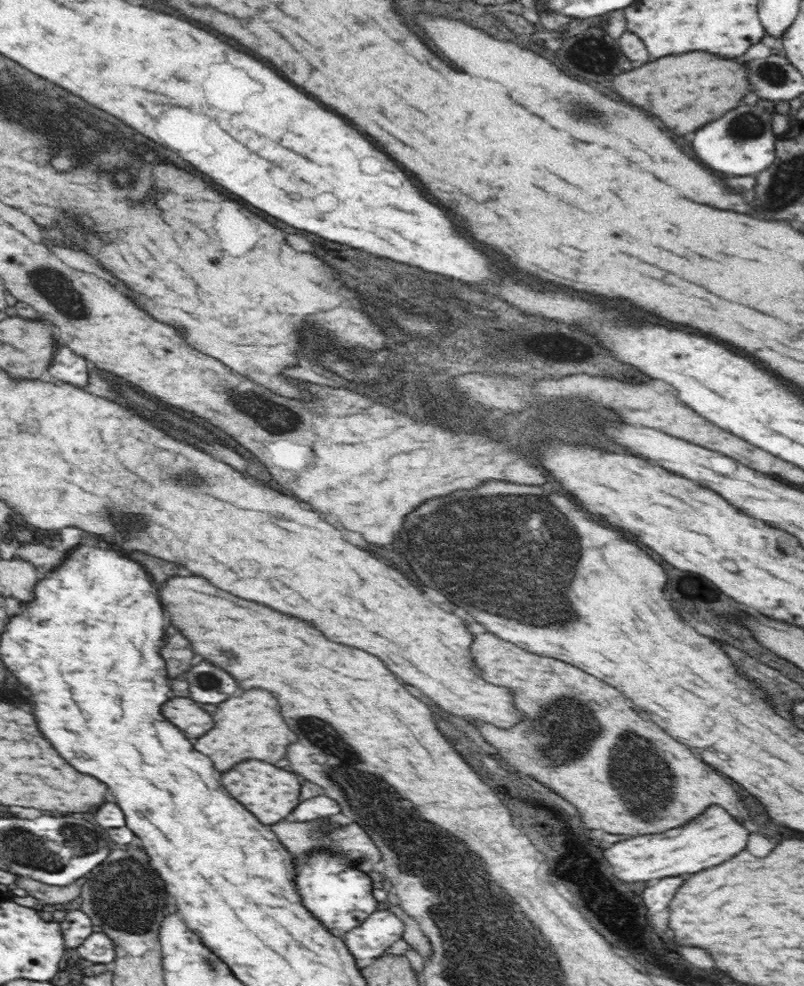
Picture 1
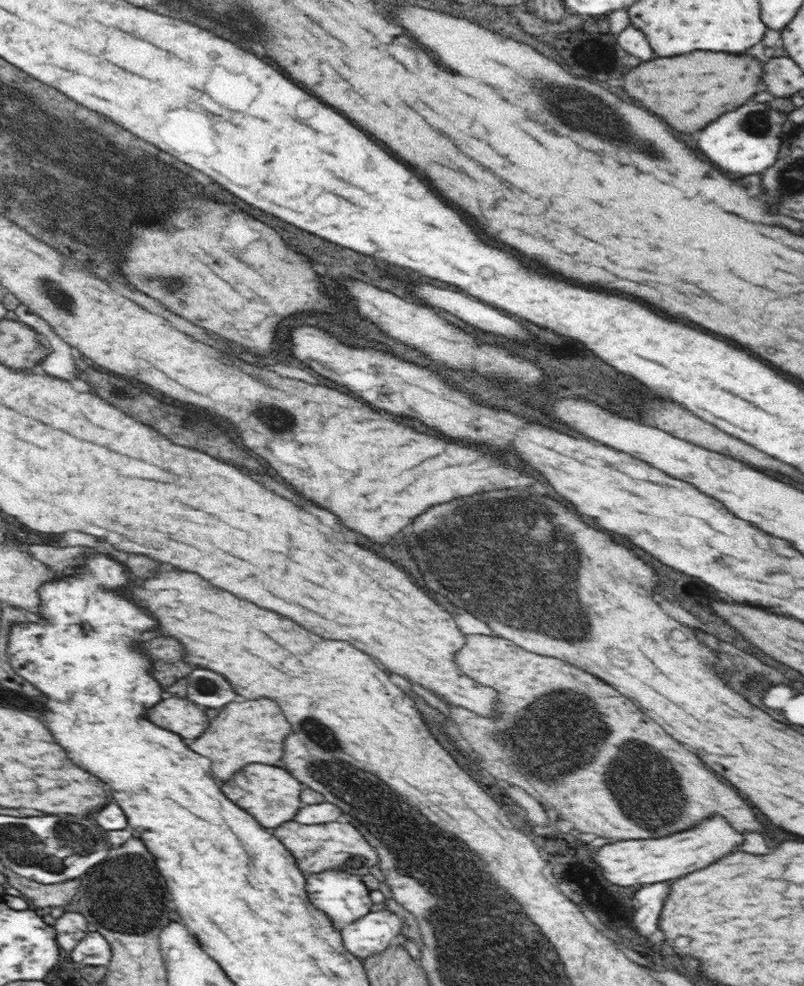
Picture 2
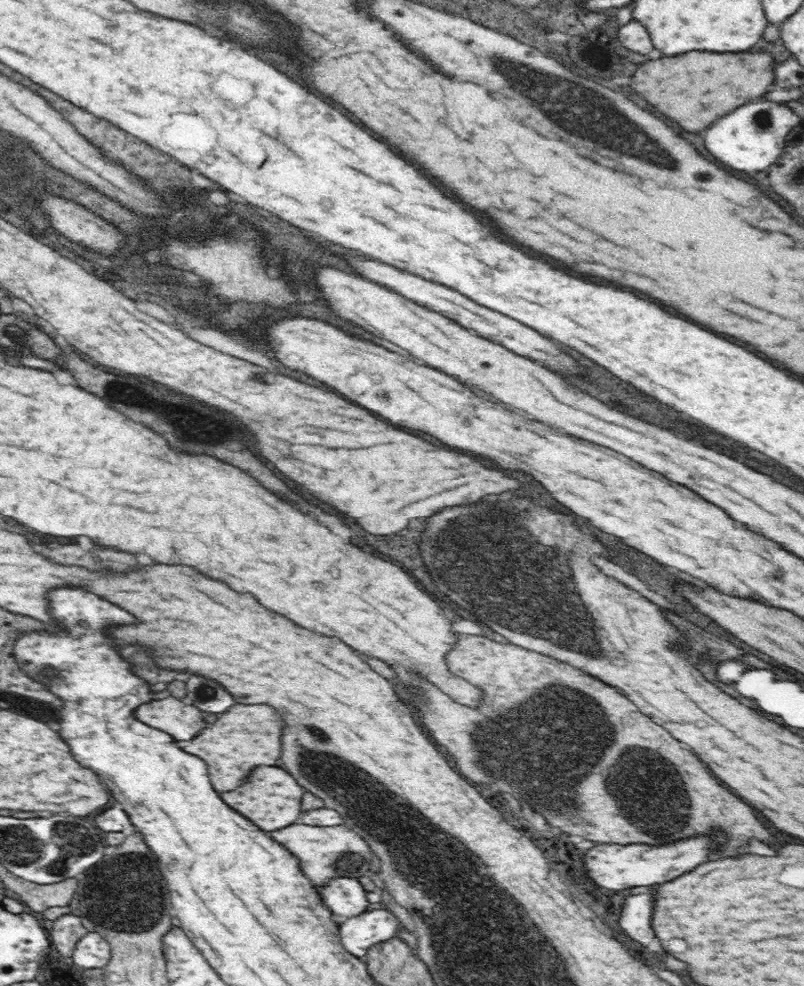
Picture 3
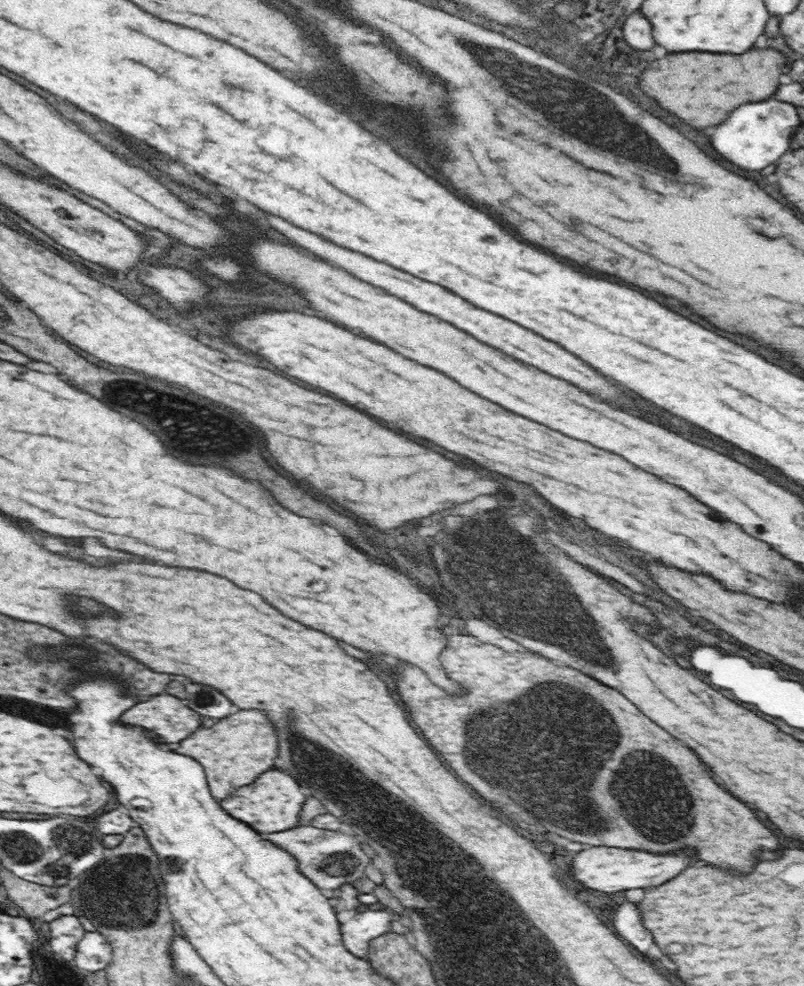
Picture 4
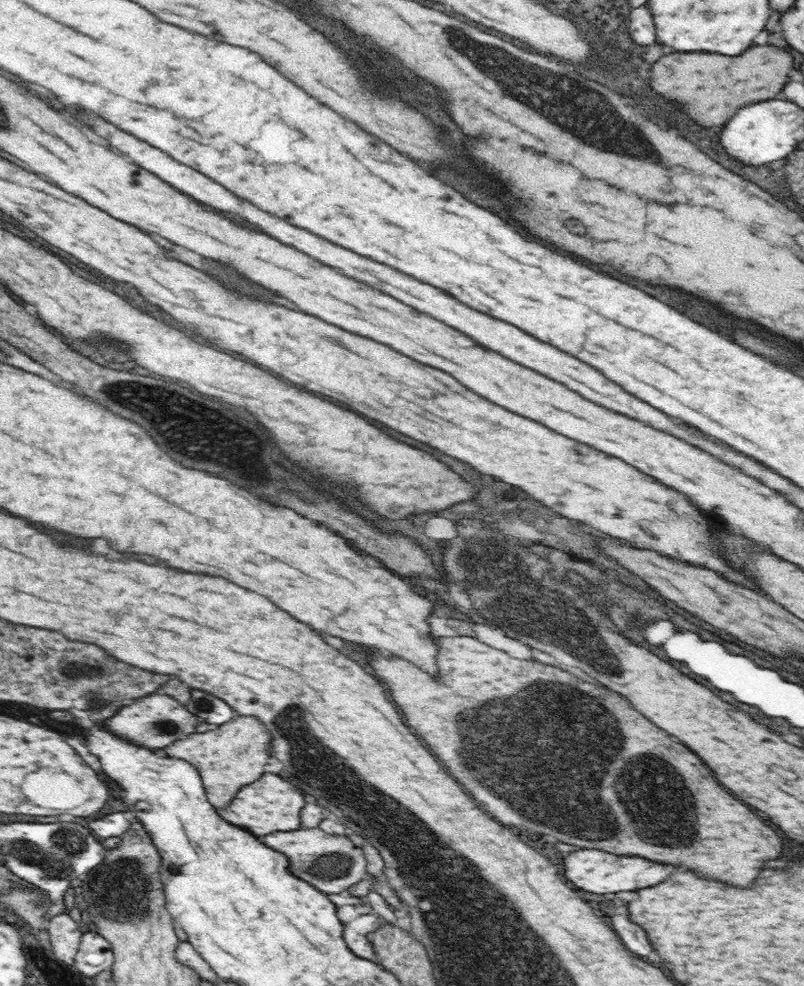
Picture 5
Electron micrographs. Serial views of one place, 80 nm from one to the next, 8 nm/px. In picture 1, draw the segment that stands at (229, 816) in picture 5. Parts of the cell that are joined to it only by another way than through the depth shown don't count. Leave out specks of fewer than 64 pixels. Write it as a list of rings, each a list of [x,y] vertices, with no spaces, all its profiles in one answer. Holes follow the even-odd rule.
[[[244,760],[236,764],[236,768],[220,774],[220,782],[228,788],[228,792],[244,804],[262,824],[276,824],[286,818],[300,804],[300,782],[292,772],[276,768],[272,764],[260,760]]]

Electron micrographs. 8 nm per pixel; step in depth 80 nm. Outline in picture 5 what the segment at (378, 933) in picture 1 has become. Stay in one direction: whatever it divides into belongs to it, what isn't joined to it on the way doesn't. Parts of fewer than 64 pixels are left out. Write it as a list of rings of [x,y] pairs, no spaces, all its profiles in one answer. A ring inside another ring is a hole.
[[[362,914],[358,918],[344,924],[344,940],[348,944],[348,948],[366,960],[375,960],[375,950],[368,940],[368,934],[379,929],[383,922],[378,915]]]

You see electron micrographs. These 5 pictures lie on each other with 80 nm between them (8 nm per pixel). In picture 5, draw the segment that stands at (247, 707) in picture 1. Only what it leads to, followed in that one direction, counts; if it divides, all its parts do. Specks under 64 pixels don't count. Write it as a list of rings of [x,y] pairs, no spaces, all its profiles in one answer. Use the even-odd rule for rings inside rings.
[[[236,715],[232,720],[219,724],[214,730],[192,733],[164,748],[164,752],[172,758],[186,760],[200,773],[206,791],[206,797],[214,809],[224,808],[236,792],[260,778],[264,774],[264,766],[270,758],[270,732],[266,726],[254,716]]]

